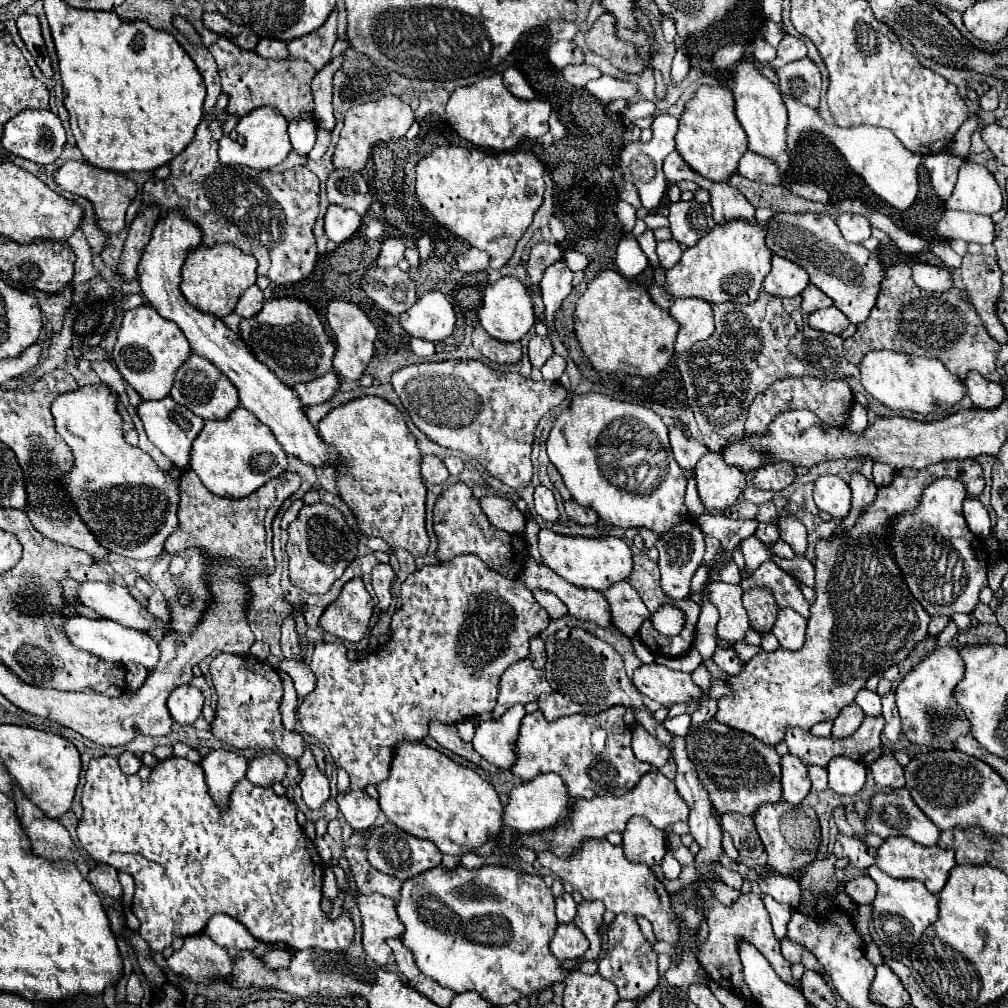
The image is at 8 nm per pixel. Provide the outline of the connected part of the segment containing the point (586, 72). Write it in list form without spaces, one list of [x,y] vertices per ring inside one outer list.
[[[579,64],[579,66],[567,66],[563,68],[563,76],[569,84],[577,86],[577,88],[583,88],[589,80],[595,80],[601,76],[601,70],[597,66],[591,66],[591,64]]]

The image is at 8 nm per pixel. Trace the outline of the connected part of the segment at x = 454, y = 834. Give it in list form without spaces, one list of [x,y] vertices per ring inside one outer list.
[[[423,742],[395,744],[395,758],[387,780],[377,784],[379,806],[387,820],[415,838],[431,840],[443,854],[463,856],[475,850],[481,856],[493,852],[511,854],[499,840],[503,804],[495,788],[475,770],[451,760]]]

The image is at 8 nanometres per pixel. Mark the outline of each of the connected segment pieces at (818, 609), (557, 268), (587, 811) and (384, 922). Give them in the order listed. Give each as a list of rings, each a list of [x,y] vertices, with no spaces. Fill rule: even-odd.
[[[975,459],[955,460],[955,462],[939,462],[935,466],[923,468],[923,470],[899,470],[895,472],[895,478],[889,486],[879,488],[877,498],[871,506],[867,506],[867,512],[855,522],[855,526],[841,534],[831,536],[827,540],[819,540],[815,546],[817,562],[815,562],[815,594],[817,600],[811,606],[811,616],[807,624],[807,638],[805,644],[797,650],[783,650],[777,648],[775,652],[761,652],[755,658],[751,658],[739,674],[727,676],[727,682],[731,682],[733,696],[719,698],[715,720],[741,730],[745,734],[755,736],[763,744],[777,746],[787,726],[797,726],[803,730],[809,730],[817,722],[835,720],[841,708],[853,704],[855,694],[865,686],[867,678],[873,674],[885,672],[889,666],[899,664],[903,658],[909,656],[913,646],[921,642],[927,636],[927,626],[931,616],[923,610],[923,606],[913,598],[909,592],[901,570],[897,570],[895,560],[891,558],[891,552],[885,542],[885,532],[889,528],[889,520],[901,512],[913,510],[919,504],[921,492],[925,486],[935,482],[935,478],[951,476],[965,484],[967,492],[971,496],[979,496],[985,488],[983,470],[975,462]]]
[[[563,260],[551,264],[549,268],[545,268],[543,278],[541,278],[541,296],[543,296],[543,304],[545,304],[546,318],[549,326],[554,325],[553,314],[555,310],[559,310],[561,302],[569,296],[571,288],[571,280],[573,280],[573,272],[567,268],[567,264]]]
[[[659,772],[645,774],[639,780],[639,784],[635,786],[635,790],[631,790],[619,798],[609,796],[609,794],[587,798],[587,800],[579,798],[571,804],[571,812],[573,812],[571,826],[559,826],[559,830],[551,830],[551,834],[515,834],[511,838],[511,844],[521,844],[523,848],[531,848],[535,852],[551,850],[557,856],[571,858],[581,848],[581,842],[591,840],[591,838],[595,838],[595,840],[605,838],[609,832],[623,832],[627,820],[633,816],[647,818],[659,830],[665,830],[669,824],[675,824],[679,820],[687,820],[687,816],[689,816],[689,808],[687,808],[685,800],[679,796],[675,784]]]
[[[357,894],[357,906],[361,912],[363,950],[379,966],[393,964],[395,960],[385,940],[399,938],[403,934],[403,924],[395,912],[395,902],[383,894]]]

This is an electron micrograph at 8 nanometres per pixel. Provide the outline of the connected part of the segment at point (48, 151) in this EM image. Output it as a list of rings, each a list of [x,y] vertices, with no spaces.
[[[23,110],[5,124],[1,144],[11,154],[27,158],[35,164],[49,164],[49,162],[55,162],[63,152],[65,140],[67,140],[65,128],[57,114],[53,114],[51,110]]]

